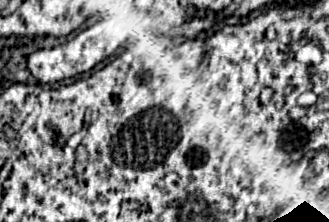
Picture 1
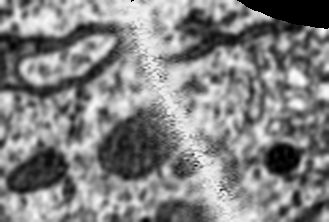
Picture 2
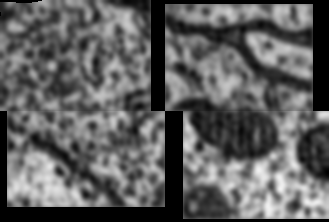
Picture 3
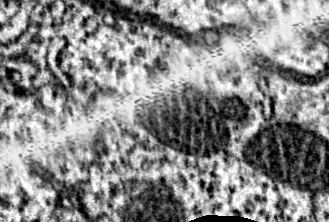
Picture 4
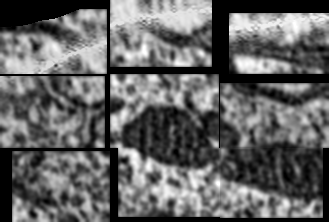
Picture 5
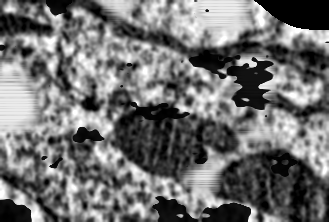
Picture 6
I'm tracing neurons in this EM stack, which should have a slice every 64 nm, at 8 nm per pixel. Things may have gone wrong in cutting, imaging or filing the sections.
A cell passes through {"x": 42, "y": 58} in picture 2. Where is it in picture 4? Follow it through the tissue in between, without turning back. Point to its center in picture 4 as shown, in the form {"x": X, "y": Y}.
{"x": 290, "y": 51}

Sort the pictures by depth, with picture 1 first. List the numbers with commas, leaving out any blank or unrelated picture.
1, 2, 3, 4, 5, 6

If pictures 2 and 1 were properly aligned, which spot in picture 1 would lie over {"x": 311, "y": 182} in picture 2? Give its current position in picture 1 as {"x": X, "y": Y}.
{"x": 327, "y": 157}

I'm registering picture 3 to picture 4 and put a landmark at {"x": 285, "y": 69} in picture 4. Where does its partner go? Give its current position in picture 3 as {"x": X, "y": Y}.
{"x": 294, "y": 76}

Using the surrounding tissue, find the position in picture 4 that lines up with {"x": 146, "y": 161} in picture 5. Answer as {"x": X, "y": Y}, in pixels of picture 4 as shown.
{"x": 145, "y": 142}

